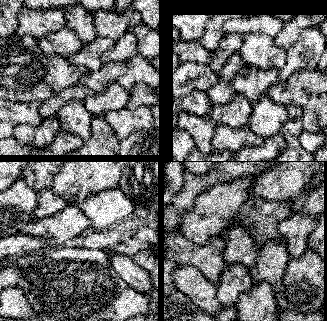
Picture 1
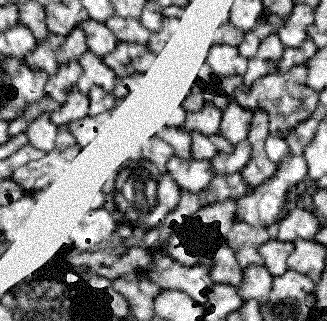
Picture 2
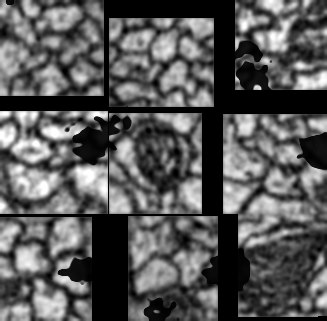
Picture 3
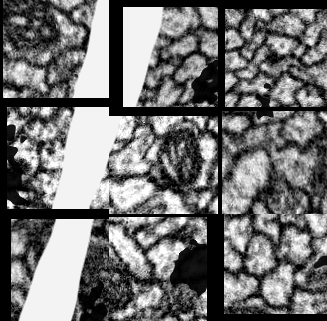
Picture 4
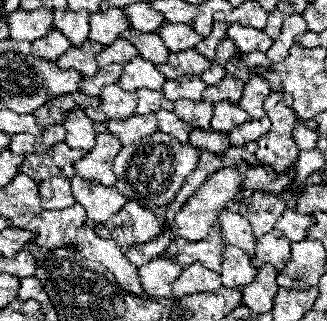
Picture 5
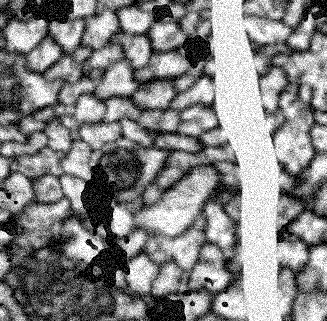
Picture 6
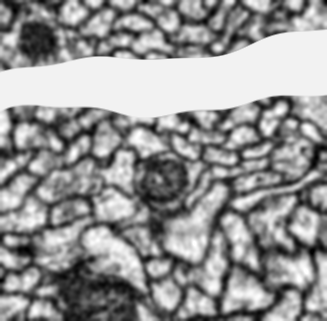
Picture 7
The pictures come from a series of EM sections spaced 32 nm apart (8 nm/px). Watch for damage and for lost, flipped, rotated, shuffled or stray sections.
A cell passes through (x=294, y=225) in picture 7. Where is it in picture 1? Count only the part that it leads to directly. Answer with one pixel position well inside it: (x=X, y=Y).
(x=298, y=229)

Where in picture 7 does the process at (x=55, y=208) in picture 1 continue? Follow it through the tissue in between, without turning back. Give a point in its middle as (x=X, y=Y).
(x=71, y=209)

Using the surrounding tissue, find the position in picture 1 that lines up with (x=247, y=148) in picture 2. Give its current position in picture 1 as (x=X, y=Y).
(x=279, y=141)

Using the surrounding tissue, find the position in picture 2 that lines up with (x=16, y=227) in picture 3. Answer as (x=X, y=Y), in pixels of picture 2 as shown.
(x=262, y=249)

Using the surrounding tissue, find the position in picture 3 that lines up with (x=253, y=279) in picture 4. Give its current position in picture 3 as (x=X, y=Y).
(x=78, y=298)

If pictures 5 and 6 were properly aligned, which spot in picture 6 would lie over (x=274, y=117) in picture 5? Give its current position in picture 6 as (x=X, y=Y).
(x=290, y=111)

